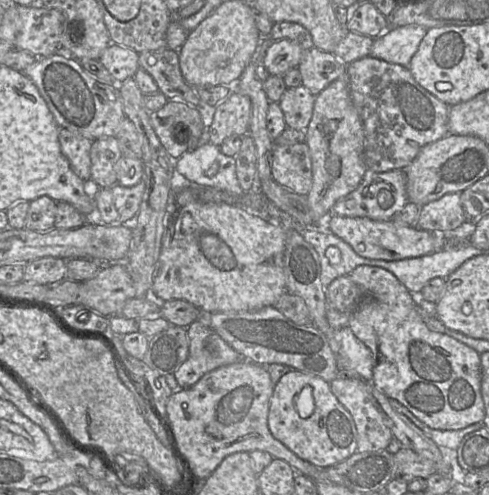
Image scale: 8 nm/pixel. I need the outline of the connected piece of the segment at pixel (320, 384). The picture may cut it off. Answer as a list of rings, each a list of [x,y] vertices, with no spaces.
[[[290,370],[274,386],[268,428],[272,436],[296,456],[318,467],[340,463],[357,451],[357,430],[349,411],[320,377]]]

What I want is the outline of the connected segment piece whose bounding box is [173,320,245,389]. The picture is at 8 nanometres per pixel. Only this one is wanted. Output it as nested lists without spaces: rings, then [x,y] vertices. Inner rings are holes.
[[[195,320],[189,325],[187,335],[188,358],[173,373],[182,389],[193,386],[208,372],[245,360],[213,329],[201,321]]]

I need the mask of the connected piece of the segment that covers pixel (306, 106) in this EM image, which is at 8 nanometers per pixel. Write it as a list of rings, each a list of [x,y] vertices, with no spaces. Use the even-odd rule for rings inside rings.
[[[302,85],[286,89],[278,103],[288,128],[306,131],[312,118],[315,99],[316,96]]]

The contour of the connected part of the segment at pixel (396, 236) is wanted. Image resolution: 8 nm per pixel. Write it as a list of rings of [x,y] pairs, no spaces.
[[[330,215],[326,228],[341,238],[361,257],[372,260],[395,261],[415,258],[442,250],[448,246],[445,232],[430,232],[415,226],[399,225],[392,220],[376,221],[366,217],[340,217]]]

